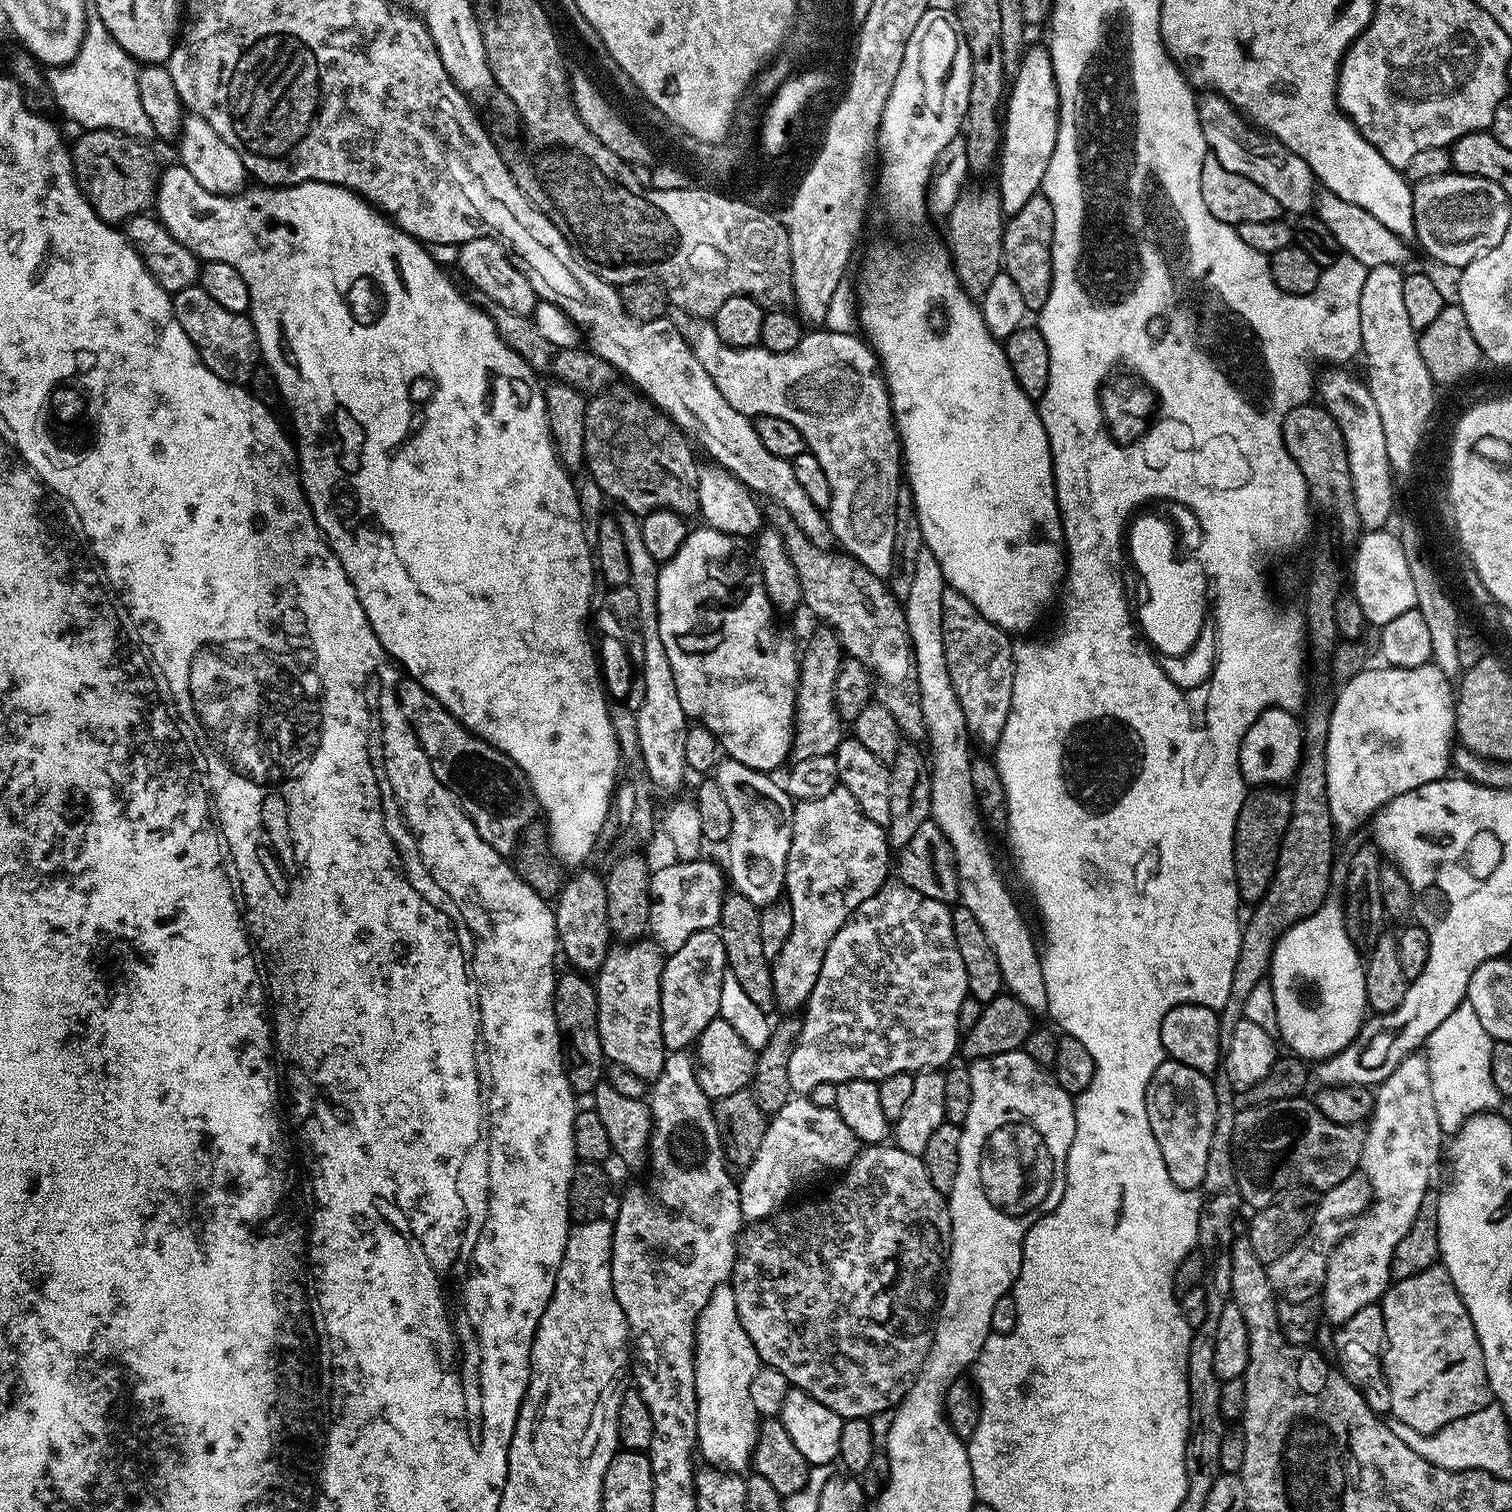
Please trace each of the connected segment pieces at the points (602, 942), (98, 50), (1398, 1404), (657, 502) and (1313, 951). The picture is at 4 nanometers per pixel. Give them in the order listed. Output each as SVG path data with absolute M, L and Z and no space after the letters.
M580 870L569 875L565 879L560 895L554 901L556 939L563 959L565 956L576 972L595 974L599 972L602 962L606 962L610 947L608 915L606 914L606 886L601 873L595 870L584 871Z
M92 18L84 25L84 37L78 54L69 64L56 66L47 73L46 88L52 91L52 98L60 107L60 112L68 120L81 124L81 129L109 128L136 140L151 141L156 136L154 126L150 126L150 118L146 118L146 110L142 110L142 101L138 98L138 78L136 77L137 61L114 42L110 30L99 18Z
M1434 1263L1410 1278L1395 1281L1384 1293L1380 1309L1384 1319L1384 1380L1390 1394L1390 1415L1398 1422L1406 1422L1406 1426L1422 1434L1434 1434L1442 1426L1466 1418L1466 1414L1474 1414L1474 1410L1482 1410L1490 1403L1486 1362L1470 1310L1466 1310L1466 1302L1462 1302L1454 1278L1450 1278L1443 1263Z
M616 387L597 391L588 401L584 435L586 472L610 499L624 504L620 506L633 514L665 508L691 517L691 512L693 515L700 506L696 489L700 468L692 457L689 437L635 388Z
M1329 898L1316 913L1281 933L1273 950L1270 981L1277 1007L1278 1036L1292 1047L1289 1049L1295 1055L1308 1062L1319 1062L1341 1052L1359 1034L1366 1019L1365 961L1361 949L1348 933L1348 923L1345 905Z

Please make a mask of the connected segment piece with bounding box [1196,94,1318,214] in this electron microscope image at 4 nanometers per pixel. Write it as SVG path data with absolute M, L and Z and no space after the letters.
M1201 95L1196 109L1208 151L1218 158L1218 162L1222 162L1222 166L1226 166L1226 170L1234 170L1234 174L1242 174L1242 178L1258 182L1266 194L1272 195L1280 203L1285 213L1303 214L1313 207L1318 196L1318 184L1310 166L1306 166L1298 154L1249 123L1222 95Z

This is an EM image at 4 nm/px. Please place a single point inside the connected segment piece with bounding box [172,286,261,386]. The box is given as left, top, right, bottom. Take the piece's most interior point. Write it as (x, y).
(225, 341)

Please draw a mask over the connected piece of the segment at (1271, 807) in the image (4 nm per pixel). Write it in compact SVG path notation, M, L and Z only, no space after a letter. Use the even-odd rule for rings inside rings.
M1256 786L1245 795L1234 826L1236 891L1245 905L1252 906L1260 901L1274 878L1279 846L1290 825L1291 810L1292 793L1280 786Z

